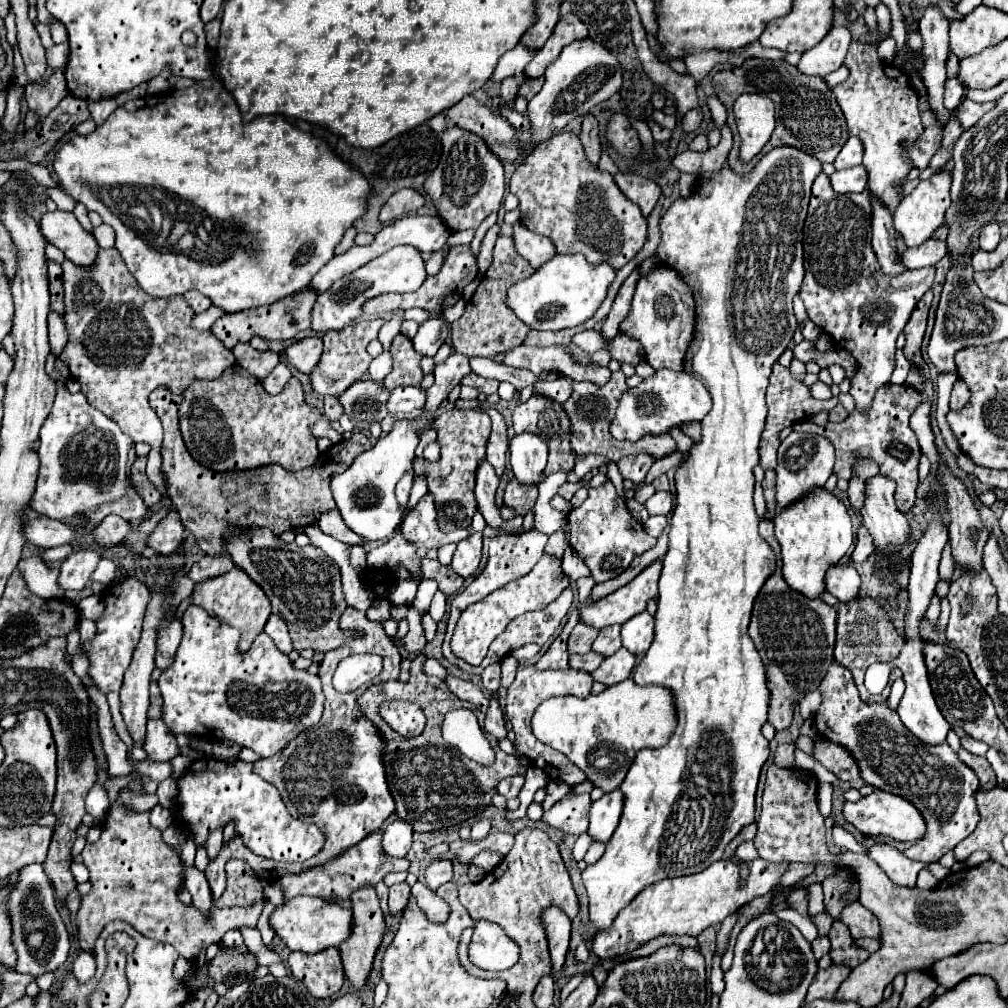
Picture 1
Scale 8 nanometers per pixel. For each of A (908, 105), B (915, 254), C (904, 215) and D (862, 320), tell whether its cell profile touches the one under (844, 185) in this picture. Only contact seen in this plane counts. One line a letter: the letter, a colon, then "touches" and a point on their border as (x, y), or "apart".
A: touches (867, 175)
B: apart
C: apart
D: touches (840, 192)

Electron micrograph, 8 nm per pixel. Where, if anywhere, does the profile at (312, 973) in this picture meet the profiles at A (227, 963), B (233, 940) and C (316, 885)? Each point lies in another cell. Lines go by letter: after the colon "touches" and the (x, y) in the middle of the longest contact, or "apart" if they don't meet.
A: apart
B: apart
C: apart

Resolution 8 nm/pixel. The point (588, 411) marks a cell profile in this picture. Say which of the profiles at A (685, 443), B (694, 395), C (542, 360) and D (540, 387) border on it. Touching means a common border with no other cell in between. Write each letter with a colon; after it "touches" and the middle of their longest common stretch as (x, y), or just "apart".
A: touches (673, 439)
B: touches (628, 440)
C: touches (593, 382)
D: touches (571, 393)

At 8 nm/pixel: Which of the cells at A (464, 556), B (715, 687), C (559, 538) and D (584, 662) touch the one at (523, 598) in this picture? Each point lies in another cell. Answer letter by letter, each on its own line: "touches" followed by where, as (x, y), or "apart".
A: apart
B: apart
C: touches (552, 554)
D: apart

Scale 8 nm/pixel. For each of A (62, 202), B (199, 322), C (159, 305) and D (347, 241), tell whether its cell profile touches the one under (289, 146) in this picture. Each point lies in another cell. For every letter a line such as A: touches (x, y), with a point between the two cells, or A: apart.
A: touches (69, 196)
B: touches (219, 307)
C: touches (137, 281)
D: touches (341, 239)

